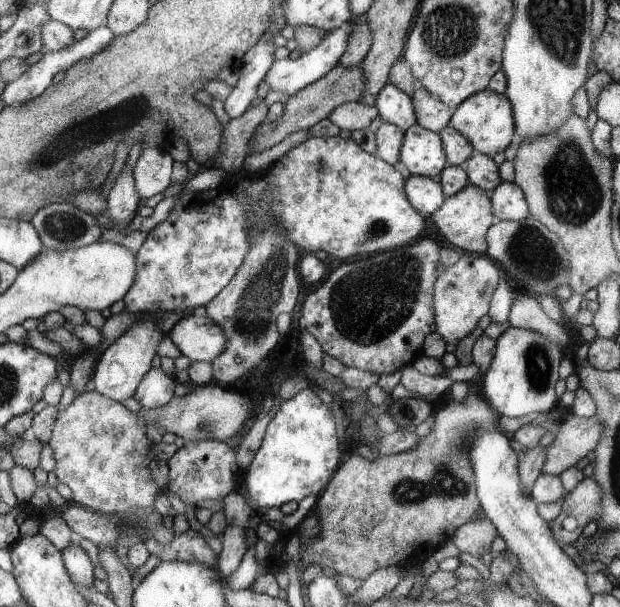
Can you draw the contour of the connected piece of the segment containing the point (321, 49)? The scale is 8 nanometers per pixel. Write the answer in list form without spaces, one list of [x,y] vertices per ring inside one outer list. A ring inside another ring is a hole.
[[[349,21],[339,28],[328,31],[325,38],[315,48],[300,54],[296,60],[292,60],[292,58],[289,57],[284,58],[284,60],[276,59],[264,78],[270,85],[270,89],[280,91],[292,97],[300,90],[303,90],[307,85],[313,84],[320,78],[323,78],[330,70],[333,70],[339,64],[342,54],[347,50],[347,43],[354,26],[355,24]]]

